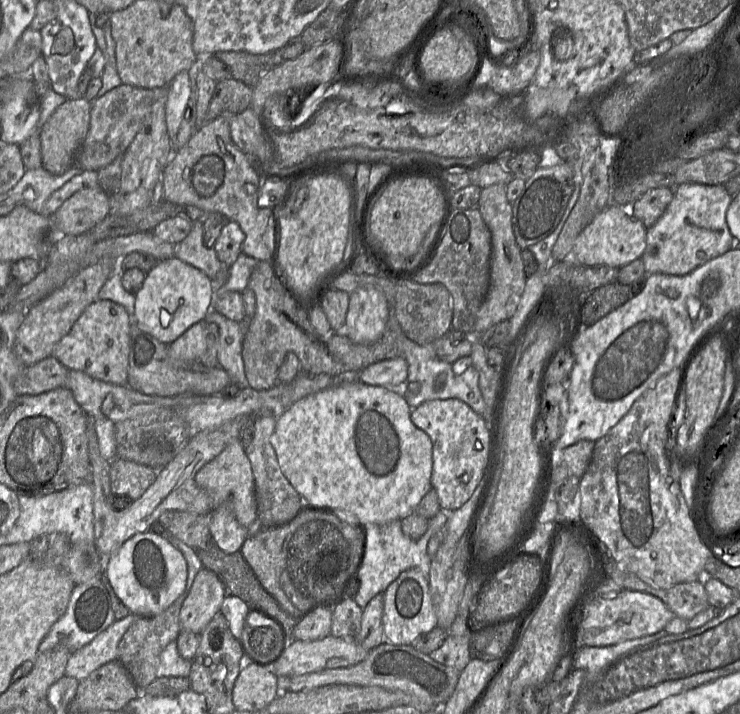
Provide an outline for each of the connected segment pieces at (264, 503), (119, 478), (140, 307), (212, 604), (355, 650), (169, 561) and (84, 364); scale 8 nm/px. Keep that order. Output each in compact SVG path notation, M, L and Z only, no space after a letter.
M261 414L255 417L254 436L245 448L254 477L257 521L262 528L286 524L306 508L302 497L295 491L282 473L275 450L271 444L271 436L274 433L276 421L277 416L272 414Z
M115 458L111 461L111 491L115 496L139 499L155 482L158 470L135 462Z
M175 256L158 260L146 273L143 286L135 294L135 298L135 311L131 318L142 329L168 345L215 310L217 287L204 272Z
M203 567L195 576L192 587L180 611L180 627L201 634L214 615L220 611L225 598L222 581Z
M330 634L315 641L294 640L267 669L270 669L279 678L290 678L325 669L353 666L364 660L368 653L369 651L360 646L356 639L334 637Z
M148 531L132 536L113 555L104 559L104 573L131 614L151 617L165 611L184 592L188 571L186 560L181 552L171 545L166 537Z
M97 299L90 304L66 334L54 347L51 356L68 370L85 373L91 378L115 385L126 385L129 366L130 315L122 306L112 300Z

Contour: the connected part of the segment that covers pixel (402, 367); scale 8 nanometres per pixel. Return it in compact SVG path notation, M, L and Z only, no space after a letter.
M398 357L367 366L357 373L357 378L365 384L395 388L407 381L407 374L407 361Z

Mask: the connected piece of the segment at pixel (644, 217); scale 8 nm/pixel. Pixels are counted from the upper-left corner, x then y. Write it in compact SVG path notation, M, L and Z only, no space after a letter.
M671 188L650 189L630 205L630 212L648 229L663 215L673 195L674 189Z

